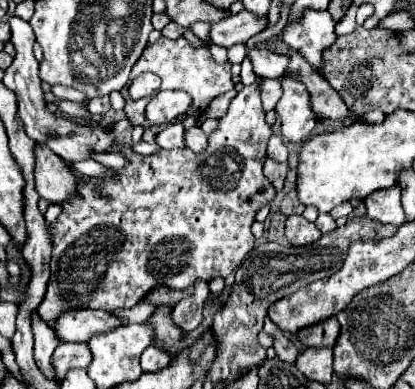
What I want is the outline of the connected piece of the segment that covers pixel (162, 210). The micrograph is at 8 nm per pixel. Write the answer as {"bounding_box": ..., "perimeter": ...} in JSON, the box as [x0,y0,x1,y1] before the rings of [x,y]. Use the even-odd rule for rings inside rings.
{"bounding_box":[38,83,276,327],"perimeter":[[[252,83],[246,85],[242,91],[236,93],[236,97],[230,103],[228,113],[220,119],[218,129],[208,137],[208,149],[206,155],[204,153],[192,153],[188,147],[184,149],[158,149],[154,155],[138,155],[134,151],[124,151],[124,155],[130,159],[130,163],[124,169],[116,171],[116,179],[96,179],[96,177],[88,177],[86,183],[78,183],[78,197],[74,197],[70,203],[64,203],[60,217],[56,219],[56,223],[52,223],[48,229],[54,237],[54,251],[52,251],[52,261],[50,261],[50,283],[48,283],[48,291],[44,295],[44,301],[40,303],[38,311],[40,317],[52,327],[56,315],[60,315],[62,311],[68,309],[82,309],[82,307],[90,307],[90,309],[104,309],[104,311],[112,311],[112,309],[126,309],[126,307],[134,307],[152,287],[156,285],[168,285],[174,289],[184,289],[188,285],[192,285],[196,279],[210,279],[210,277],[228,277],[240,263],[242,259],[250,253],[250,249],[254,247],[254,235],[250,233],[250,227],[254,223],[254,215],[258,213],[260,207],[270,205],[276,197],[276,189],[274,185],[266,179],[266,175],[262,173],[264,161],[266,161],[266,143],[272,137],[272,127],[264,121],[264,109],[260,103],[260,83]],[[94,187],[102,187],[102,195],[94,191]]]}

